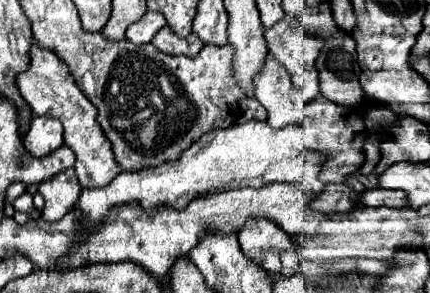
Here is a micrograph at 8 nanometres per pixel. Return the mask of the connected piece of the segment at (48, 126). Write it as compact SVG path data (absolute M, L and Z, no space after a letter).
M35 117L23 139L25 149L35 157L45 157L63 145L63 127L53 117Z

